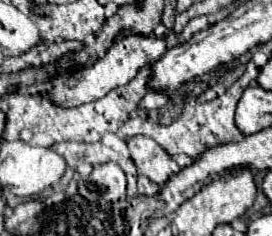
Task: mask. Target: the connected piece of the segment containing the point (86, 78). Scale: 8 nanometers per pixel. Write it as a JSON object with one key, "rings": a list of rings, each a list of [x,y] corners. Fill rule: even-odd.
{"rings":[[[128,36],[128,38],[120,40],[120,42],[116,42],[116,46],[112,46],[112,48],[106,52],[106,56],[100,58],[94,66],[90,66],[90,68],[76,68],[76,70],[72,70],[72,72],[68,72],[68,74],[56,76],[56,78],[52,80],[54,88],[48,90],[48,96],[52,98],[54,104],[58,104],[58,106],[62,106],[62,108],[64,108],[64,106],[68,108],[68,106],[80,106],[80,104],[92,102],[92,100],[96,100],[96,98],[106,96],[106,94],[108,94],[112,88],[116,88],[116,86],[126,86],[126,84],[134,78],[134,74],[136,74],[144,64],[156,62],[164,52],[166,52],[166,44],[164,44],[164,40],[158,38],[158,36]],[[70,76],[76,76],[76,78],[78,78],[78,84],[76,84],[74,88],[68,88],[68,86],[66,86],[66,80],[68,80]]]}

